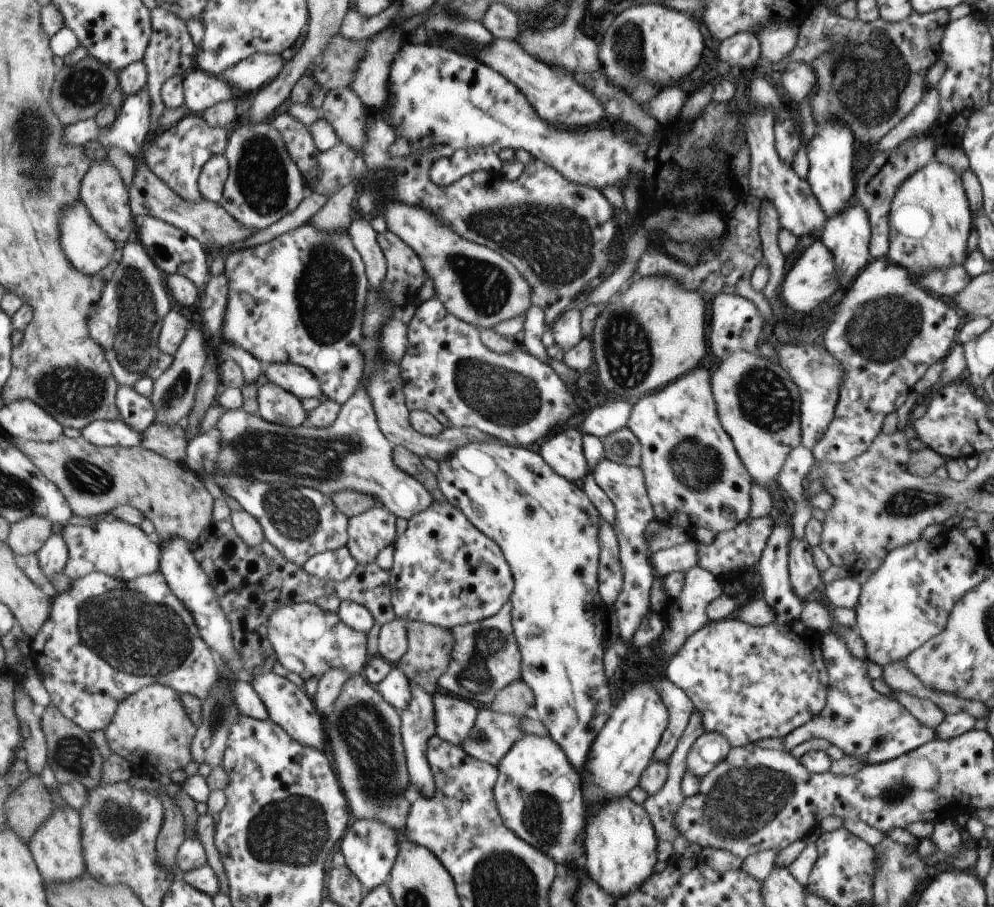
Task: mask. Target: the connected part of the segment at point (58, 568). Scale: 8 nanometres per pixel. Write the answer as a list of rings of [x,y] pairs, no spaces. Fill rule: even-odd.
[[[61,533],[51,534],[46,544],[36,553],[40,568],[47,579],[62,572],[70,558],[70,550]]]

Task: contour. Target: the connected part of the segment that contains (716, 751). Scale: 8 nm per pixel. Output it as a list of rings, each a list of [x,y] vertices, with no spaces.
[[[704,731],[692,744],[687,756],[686,770],[700,779],[718,766],[730,749],[730,742],[722,734]]]

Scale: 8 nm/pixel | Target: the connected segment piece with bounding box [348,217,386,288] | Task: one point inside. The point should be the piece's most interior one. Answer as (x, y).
(363, 236)

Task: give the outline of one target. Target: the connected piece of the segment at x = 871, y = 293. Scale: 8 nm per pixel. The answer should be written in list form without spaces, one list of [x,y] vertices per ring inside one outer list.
[[[888,258],[871,259],[864,270],[846,288],[846,292],[824,333],[824,350],[836,358],[844,370],[835,415],[824,432],[824,438],[811,450],[814,465],[824,462],[847,463],[860,456],[882,430],[888,414],[896,412],[908,398],[912,386],[934,363],[943,361],[957,342],[960,311],[949,300],[924,290],[912,280],[906,267]]]

